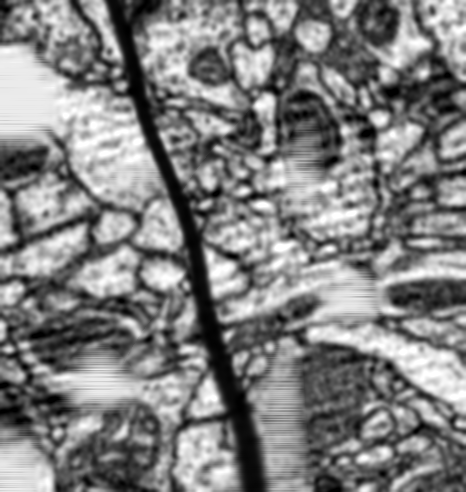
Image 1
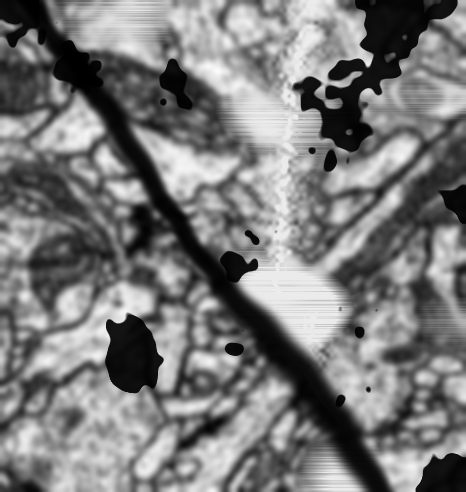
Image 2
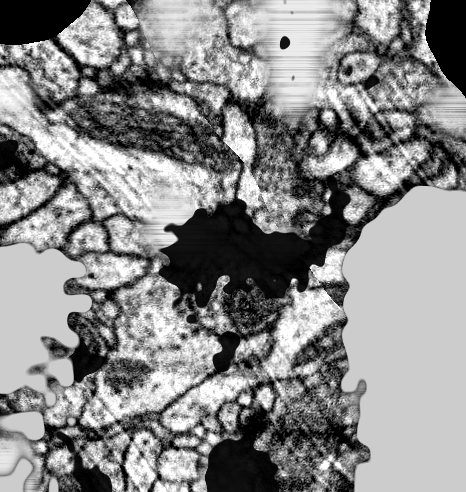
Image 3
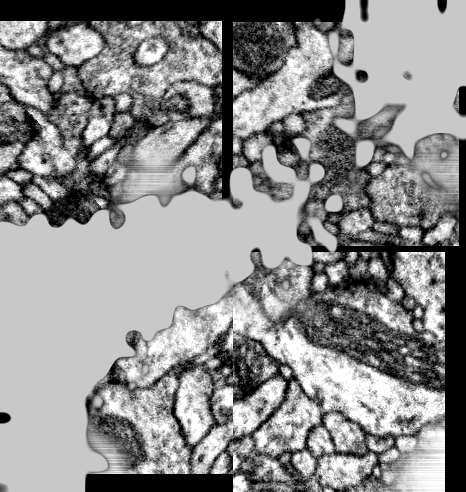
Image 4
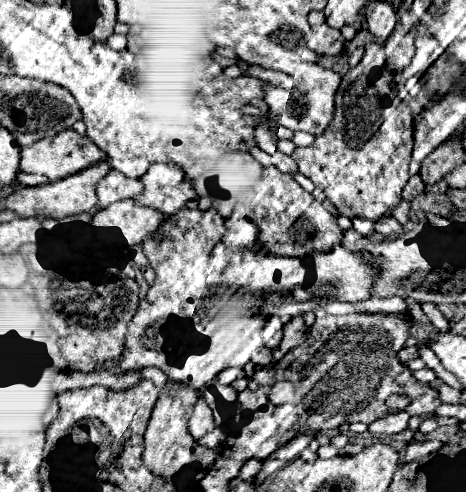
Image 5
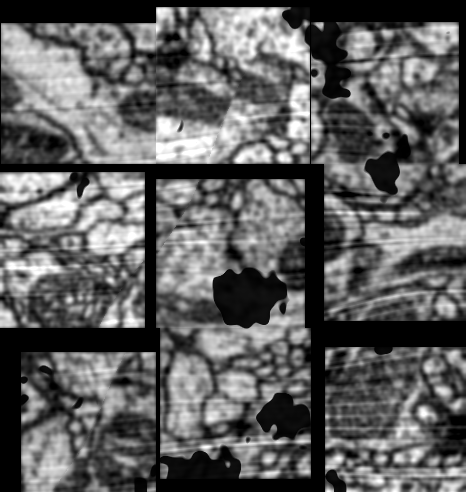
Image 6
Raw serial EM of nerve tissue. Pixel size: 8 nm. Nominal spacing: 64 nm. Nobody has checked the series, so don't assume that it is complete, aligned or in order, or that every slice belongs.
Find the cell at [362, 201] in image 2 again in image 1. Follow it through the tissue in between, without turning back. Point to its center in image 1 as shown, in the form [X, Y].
[422, 163]

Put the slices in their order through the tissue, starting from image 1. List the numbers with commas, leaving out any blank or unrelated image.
1, 5, 6, 3, 4, 2

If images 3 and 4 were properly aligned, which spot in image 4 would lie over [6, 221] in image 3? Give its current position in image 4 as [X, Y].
[248, 432]

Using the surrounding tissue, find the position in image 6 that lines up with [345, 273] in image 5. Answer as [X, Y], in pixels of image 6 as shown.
[371, 261]

